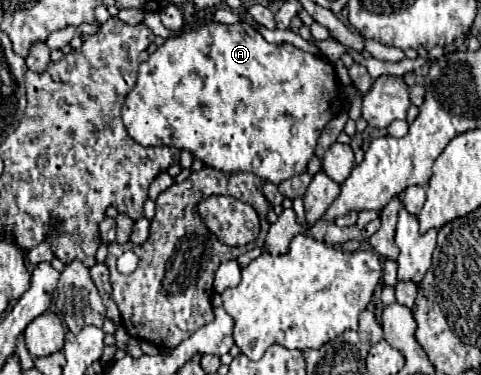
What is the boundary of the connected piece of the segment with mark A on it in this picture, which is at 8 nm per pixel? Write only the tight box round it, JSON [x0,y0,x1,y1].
[122,22,344,184]

